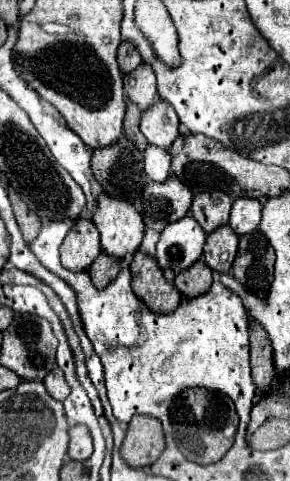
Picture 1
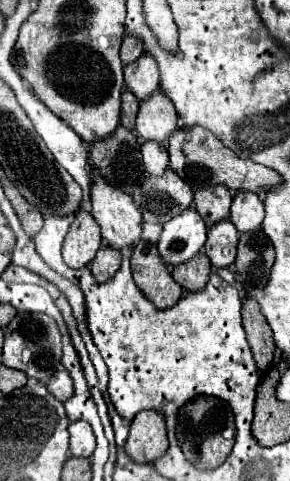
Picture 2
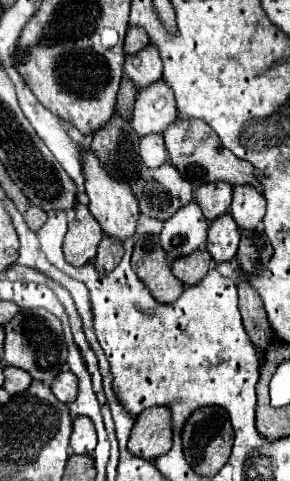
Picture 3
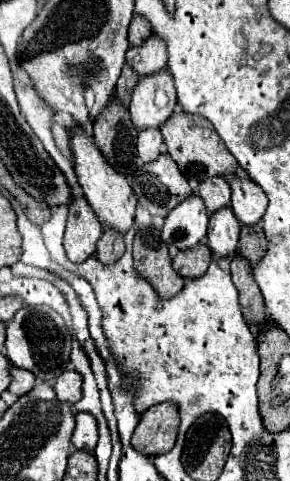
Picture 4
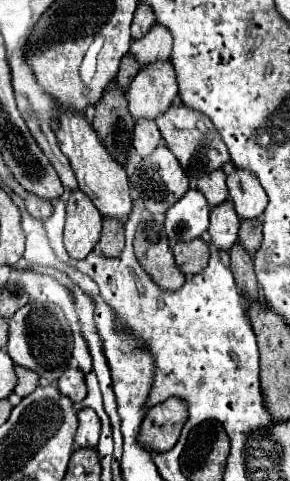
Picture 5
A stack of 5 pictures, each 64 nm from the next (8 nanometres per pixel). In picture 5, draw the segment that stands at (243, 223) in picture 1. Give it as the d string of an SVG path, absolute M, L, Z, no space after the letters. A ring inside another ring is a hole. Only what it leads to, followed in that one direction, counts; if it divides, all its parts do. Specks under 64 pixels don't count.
M236 168L228 176L226 184L228 184L236 214L242 220L256 220L262 216L264 208L268 206L268 196L252 172Z

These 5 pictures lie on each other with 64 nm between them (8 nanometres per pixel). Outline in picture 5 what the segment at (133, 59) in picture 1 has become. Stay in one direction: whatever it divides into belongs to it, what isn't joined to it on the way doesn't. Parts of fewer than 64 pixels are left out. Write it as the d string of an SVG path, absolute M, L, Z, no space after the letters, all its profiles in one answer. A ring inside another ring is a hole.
M138 4L134 20L132 20L132 40L140 40L140 36L146 36L152 24L154 24L152 10L146 4Z

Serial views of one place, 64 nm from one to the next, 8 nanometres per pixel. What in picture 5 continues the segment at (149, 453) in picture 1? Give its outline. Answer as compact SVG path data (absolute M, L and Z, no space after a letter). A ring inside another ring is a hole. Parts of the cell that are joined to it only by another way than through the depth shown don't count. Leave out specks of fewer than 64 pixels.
M168 398L162 404L152 406L140 426L138 442L150 452L170 450L180 436L180 430L186 422L186 404L178 398Z

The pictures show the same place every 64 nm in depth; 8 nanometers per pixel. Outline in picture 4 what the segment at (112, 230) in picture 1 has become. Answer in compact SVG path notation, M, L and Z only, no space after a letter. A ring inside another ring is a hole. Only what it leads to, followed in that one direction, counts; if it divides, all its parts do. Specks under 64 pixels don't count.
M76 128L76 134L72 136L72 152L74 152L74 162L76 162L76 174L80 180L80 186L84 190L84 196L88 200L88 204L92 206L94 214L98 216L100 224L114 228L122 234L126 234L132 226L134 226L134 214L136 214L136 196L130 188L130 184L126 182L126 178L122 174L118 174L100 154L100 150L94 146L92 138L86 136L86 132L82 128Z

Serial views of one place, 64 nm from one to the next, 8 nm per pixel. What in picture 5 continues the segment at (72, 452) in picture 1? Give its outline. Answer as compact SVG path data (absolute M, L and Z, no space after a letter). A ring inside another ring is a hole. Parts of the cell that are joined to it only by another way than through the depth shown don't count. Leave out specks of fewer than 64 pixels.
M84 408L78 412L78 430L74 436L74 442L78 448L94 448L98 444L100 438L100 420L96 416L96 412L92 412L90 408Z

